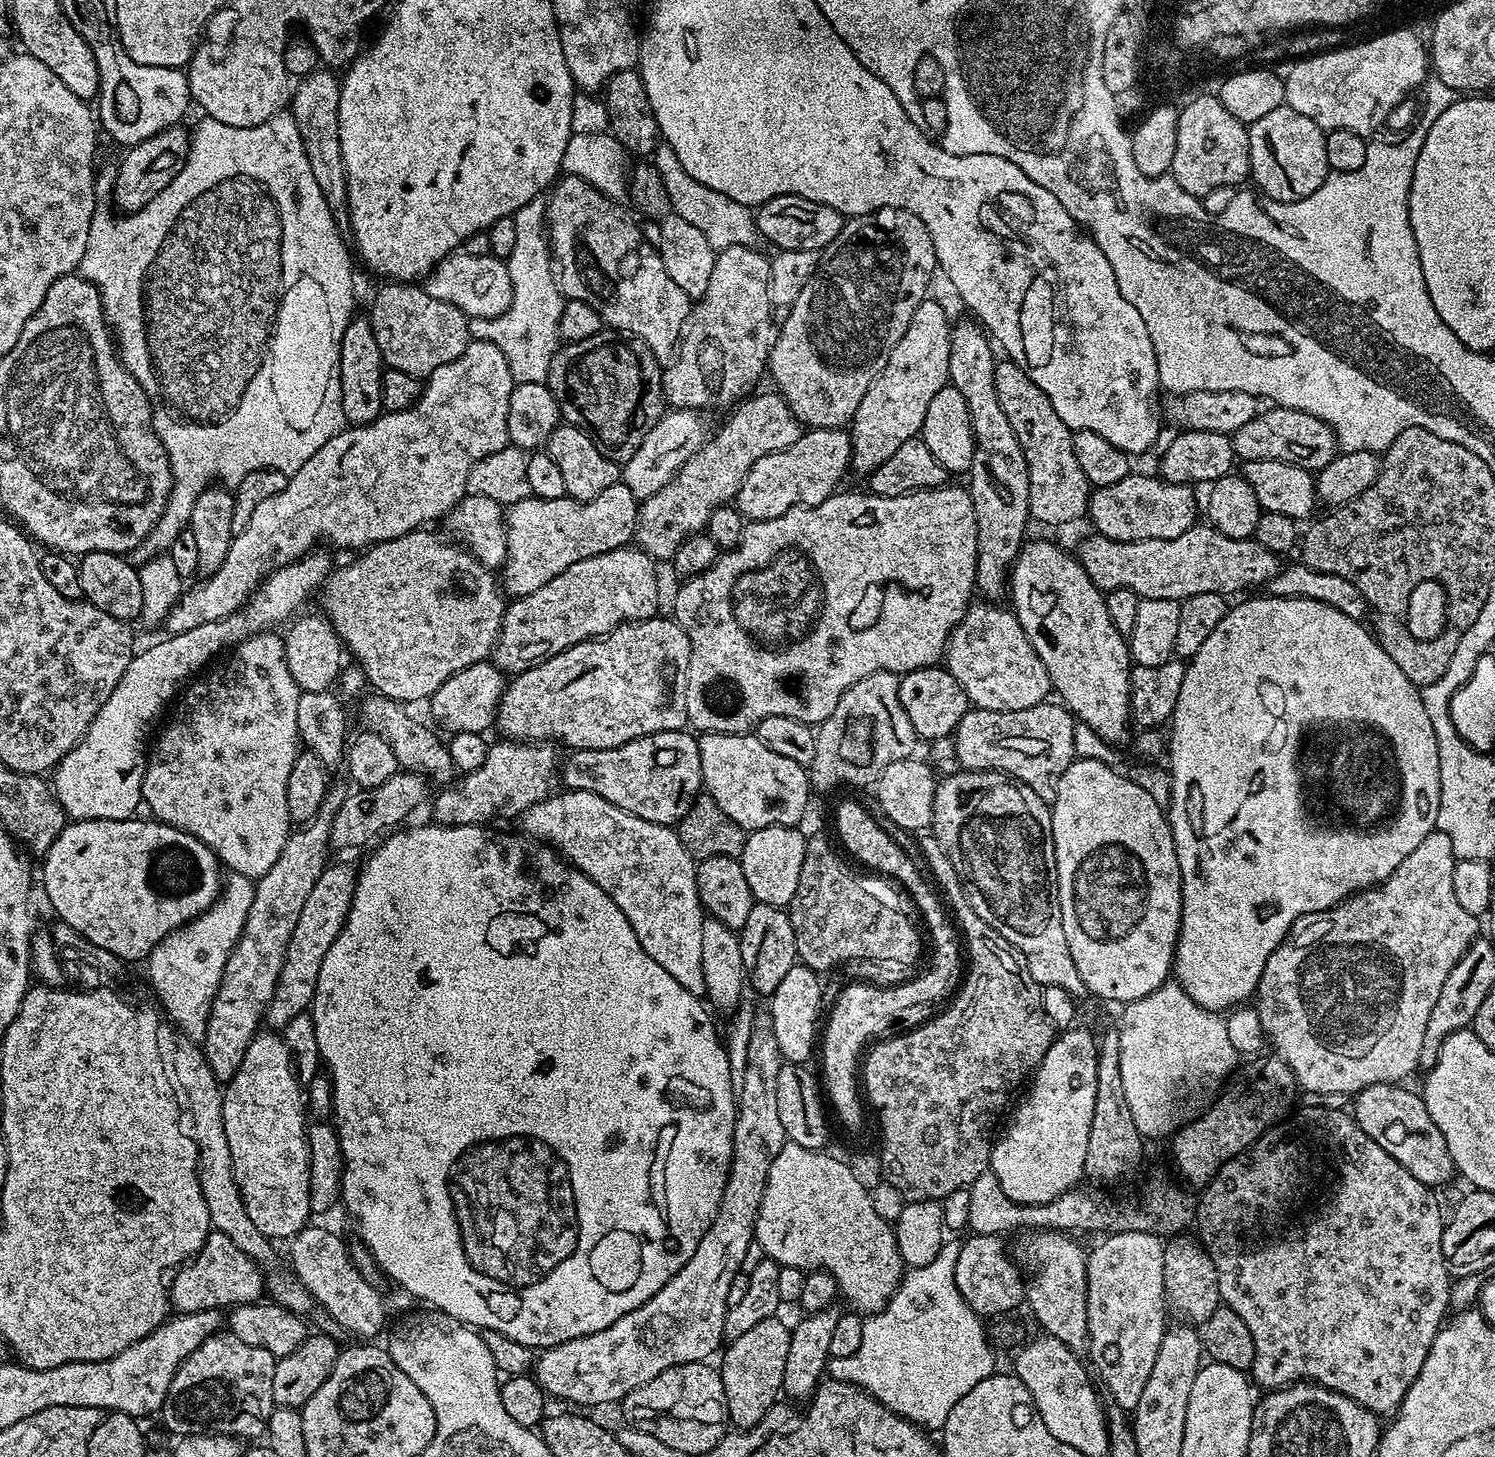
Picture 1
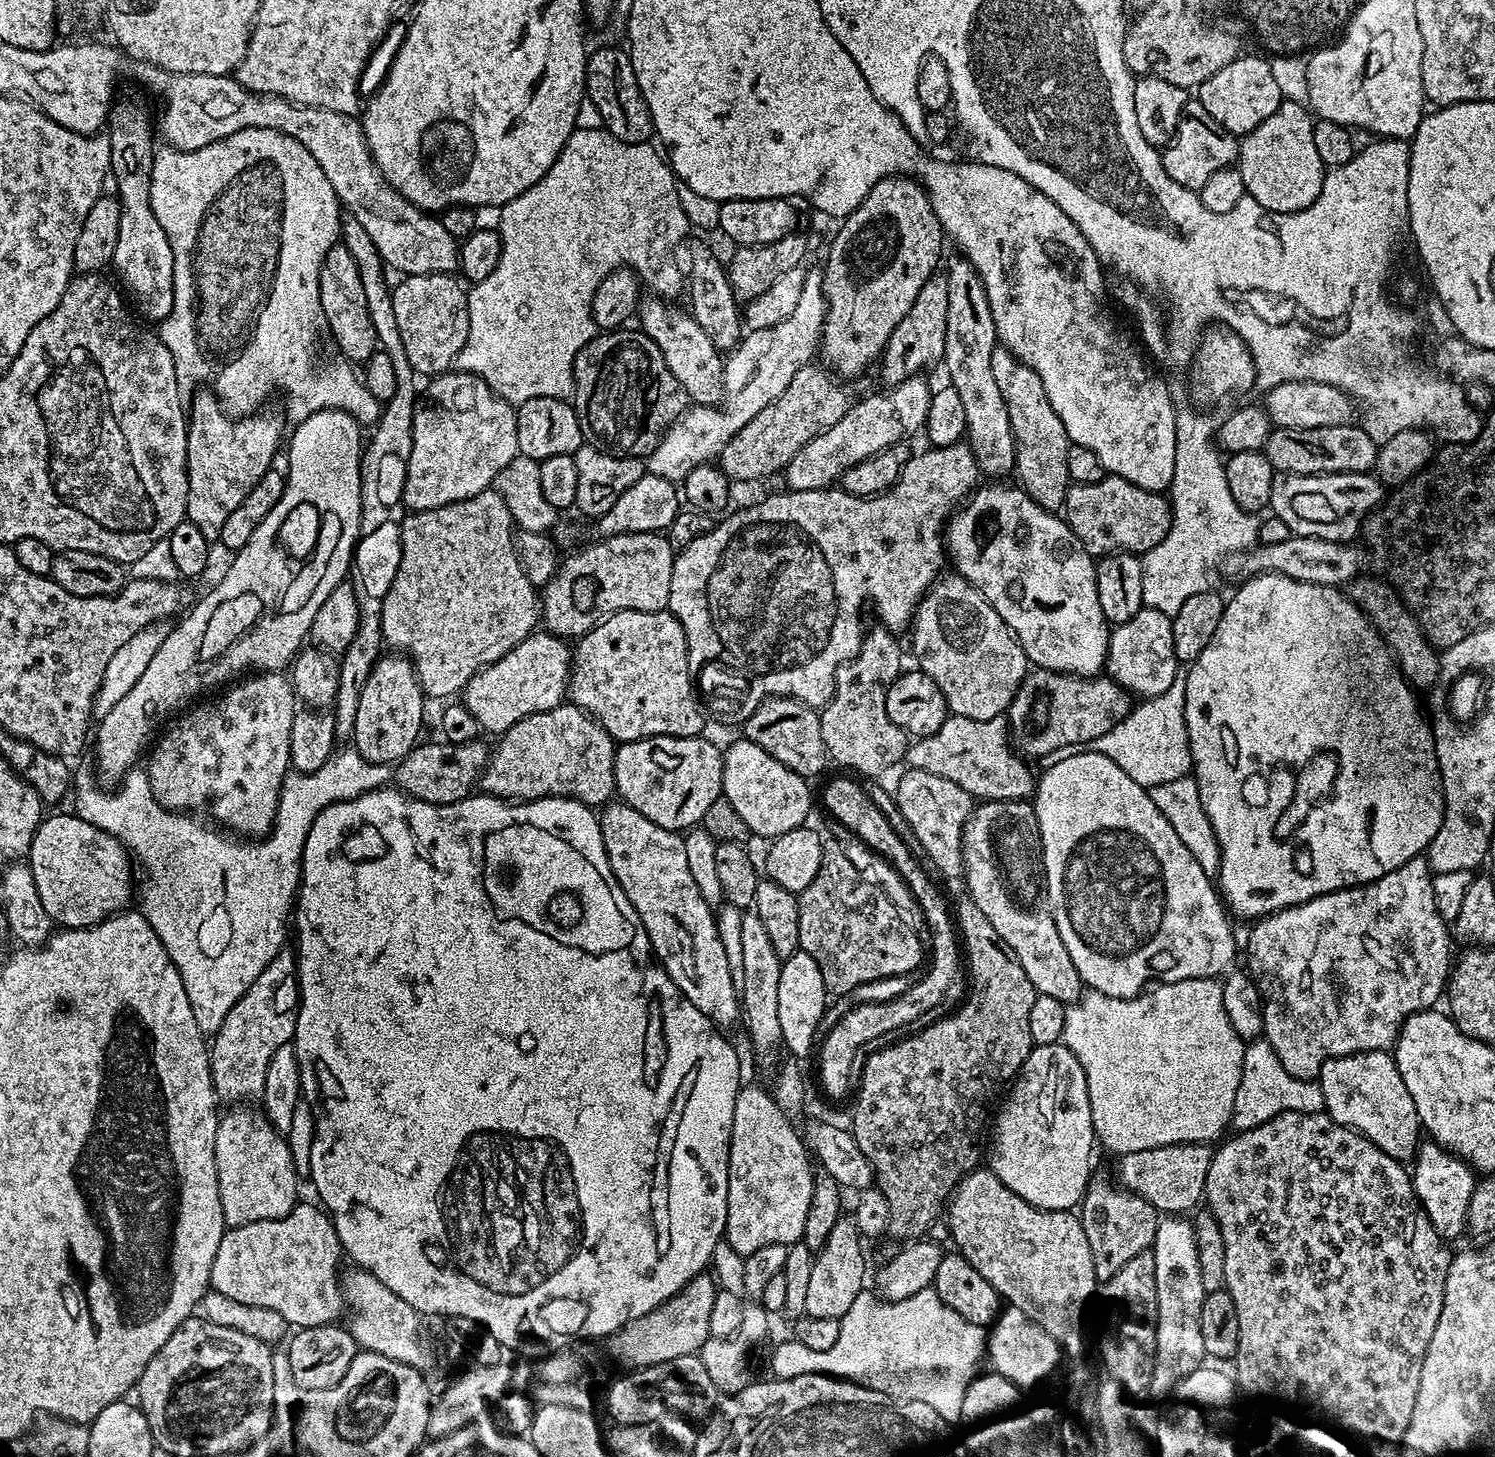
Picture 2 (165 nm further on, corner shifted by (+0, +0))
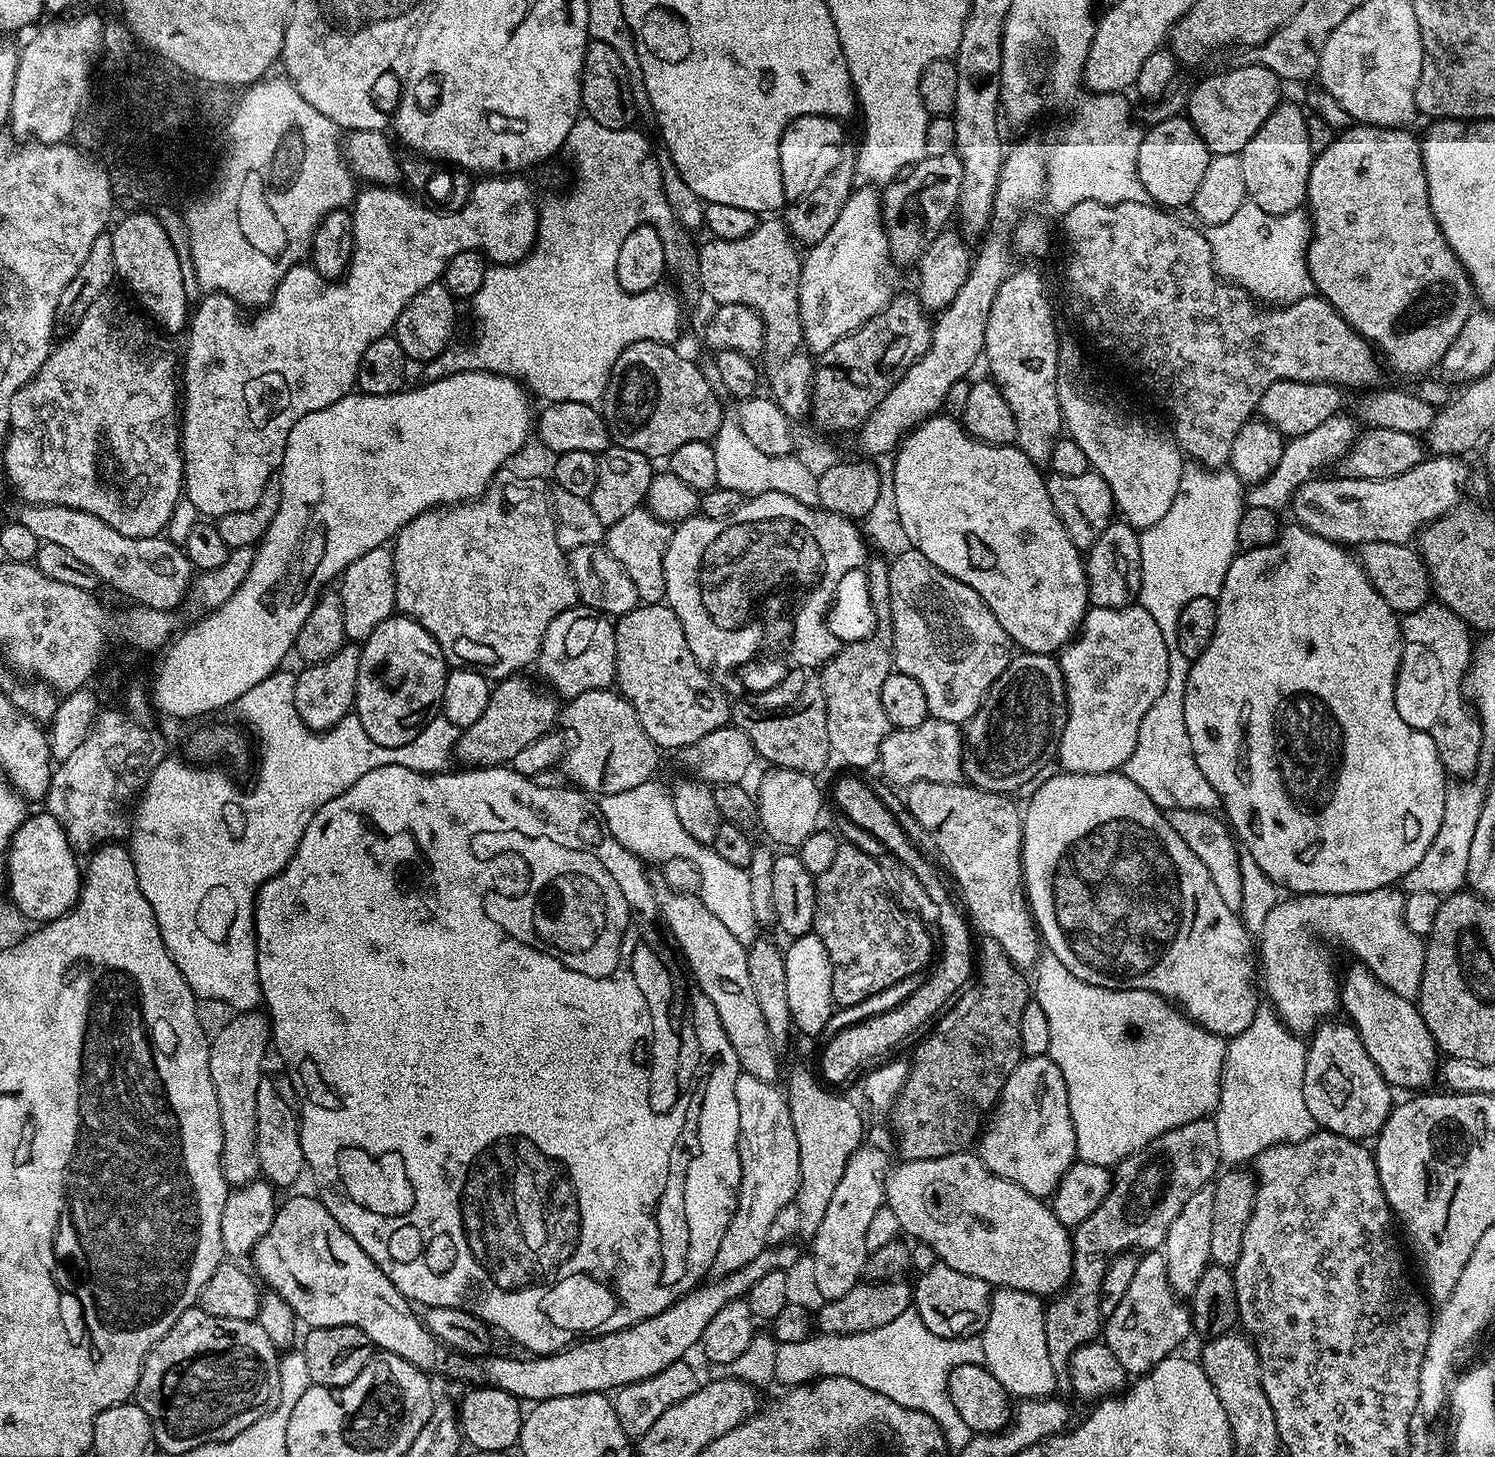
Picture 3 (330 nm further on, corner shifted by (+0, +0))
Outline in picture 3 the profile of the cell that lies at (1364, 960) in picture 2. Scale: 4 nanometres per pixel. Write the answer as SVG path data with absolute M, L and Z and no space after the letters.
M1389 886L1387 888L1379 888L1378 890L1366 890L1365 892L1355 892L1354 894L1296 894L1292 900L1281 899L1275 906L1274 910L1270 910L1270 914L1266 914L1266 922L1262 926L1262 930L1258 934L1258 964L1264 967L1264 984L1262 980L1262 988L1268 991L1266 996L1267 1003L1271 1004L1274 1011L1280 1016L1280 1021L1286 1025L1290 1031L1297 1034L1311 1034L1316 1031L1318 1025L1332 1011L1337 1011L1340 1003L1340 984L1338 983L1338 972L1332 969L1332 960L1326 953L1320 949L1320 944L1315 940L1315 936L1325 936L1328 940L1337 940L1342 947L1348 952L1356 955L1355 959L1364 967L1369 968L1380 981L1383 982L1390 990L1394 990L1394 994L1398 994L1402 998L1415 1001L1420 994L1422 986L1422 970L1424 969L1424 945L1425 941L1418 934L1414 934L1414 930L1410 930L1410 926L1406 926L1406 918L1404 917L1404 898L1405 893L1399 887Z

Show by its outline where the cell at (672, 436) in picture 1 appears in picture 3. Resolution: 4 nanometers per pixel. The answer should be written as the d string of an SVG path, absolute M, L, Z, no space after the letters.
M872 186L857 187L850 194L846 206L842 206L842 214L838 214L838 222L834 222L834 227L830 229L830 234L826 234L826 238L822 238L818 243L811 245L807 249L806 255L803 257L800 265L800 321L802 322L807 351L812 354L822 354L826 350L830 350L830 346L834 346L834 342L846 338L851 332L858 330L870 318L877 316L892 301L892 297L897 291L895 266L897 267L893 260L892 246L888 239L888 232L884 229L881 193Z

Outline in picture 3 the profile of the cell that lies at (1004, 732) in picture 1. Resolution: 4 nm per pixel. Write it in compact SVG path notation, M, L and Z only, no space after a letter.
M924 720L922 726L892 728L880 747L878 768L892 784L907 786L914 782L959 784L964 780L964 737L950 722Z

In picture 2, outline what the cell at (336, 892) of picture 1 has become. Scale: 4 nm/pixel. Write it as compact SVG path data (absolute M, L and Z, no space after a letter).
M285 946L272 959L270 966L266 966L266 970L262 970L262 974L254 978L250 990L246 990L246 994L238 998L230 1014L226 1014L226 1022L222 1022L222 1026L211 1037L212 1085L215 1086L217 1097L221 1101L248 1102L251 1101L248 1100L251 1096L256 1098L261 1095L266 1082L267 1067L270 1065L271 1058L274 1057L274 1052L295 1037L296 1010L299 1006L300 986L296 978L296 954L291 947Z

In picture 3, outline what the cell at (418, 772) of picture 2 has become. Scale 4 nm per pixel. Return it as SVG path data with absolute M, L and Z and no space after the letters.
M517 674L514 676L509 676L507 680L501 680L499 683L492 688L492 693L490 694L490 702L486 702L486 710L482 714L482 718L478 718L478 722L474 722L474 726L470 726L469 728L463 729L460 734L460 743L458 745L458 760L460 756L460 760L462 763L461 765L464 766L479 766L482 768L491 768L493 766L508 766L511 765L512 759L514 758L515 754L521 753L526 746L530 743L534 742L535 739L539 738L542 735L546 735L549 732L553 731L554 725L552 724L555 722L557 723L558 720L558 704L556 708L556 703L558 703L557 697L553 695L551 691L543 690L544 692L539 692L538 689L532 688L532 684L528 680L523 680L525 677L523 675Z

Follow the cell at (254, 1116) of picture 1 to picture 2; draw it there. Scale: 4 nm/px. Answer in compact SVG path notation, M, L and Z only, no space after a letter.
M236 1106L233 1112L219 1117L214 1138L214 1162L218 1174L218 1198L222 1198L222 1214L228 1228L246 1226L250 1222L263 1220L277 1220L298 1203L296 1183L298 1177L295 1172L294 1158L291 1157L287 1139L272 1125L263 1111L256 1112L252 1106Z

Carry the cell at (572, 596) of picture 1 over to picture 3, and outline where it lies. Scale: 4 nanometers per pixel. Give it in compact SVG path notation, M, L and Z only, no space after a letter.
M644 506L630 510L630 514L618 518L618 522L607 525L606 547L616 555L626 574L630 574L630 582L634 582L643 603L658 604L664 600L664 551L672 537L672 530L673 525L659 520Z

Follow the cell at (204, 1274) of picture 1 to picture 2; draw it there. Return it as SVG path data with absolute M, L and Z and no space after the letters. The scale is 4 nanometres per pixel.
M298 1202L290 1214L277 1220L228 1228L222 1242L218 1242L218 1254L214 1254L211 1291L226 1294L226 1298L234 1298L238 1302L246 1302L246 1306L266 1306L266 1310L278 1310L278 1314L282 1314L282 1318L286 1318L286 1322L296 1330L339 1321L340 1311L343 1313L346 1308L341 1292L340 1239L331 1216L323 1207L313 1204Z

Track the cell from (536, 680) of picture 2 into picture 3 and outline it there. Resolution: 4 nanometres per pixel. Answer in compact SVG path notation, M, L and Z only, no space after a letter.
M573 606L550 622L535 667L557 697L571 698L586 690L612 688L616 678L616 629L605 613Z

